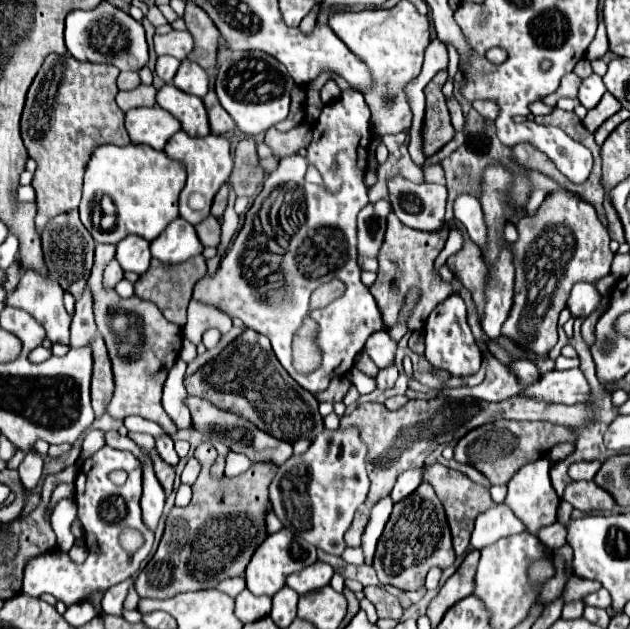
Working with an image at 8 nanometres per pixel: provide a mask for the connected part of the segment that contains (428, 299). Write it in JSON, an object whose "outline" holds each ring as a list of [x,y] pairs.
{"outline":[[[393,213],[389,215],[383,247],[377,255],[377,259],[379,259],[377,281],[369,287],[371,295],[375,297],[377,305],[381,307],[383,319],[389,327],[393,327],[397,323],[397,315],[399,315],[399,309],[403,305],[403,299],[405,299],[405,293],[409,291],[409,287],[419,287],[420,291],[419,302],[407,319],[410,331],[422,329],[425,319],[429,317],[433,307],[461,287],[461,281],[458,277],[455,277],[453,283],[447,283],[433,269],[433,261],[441,253],[441,249],[445,247],[447,235],[449,235],[449,227],[441,227],[439,231],[417,231],[417,229],[409,229],[409,227],[401,225]]]}

